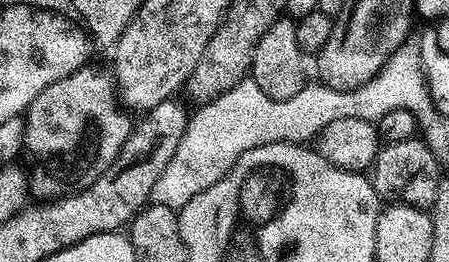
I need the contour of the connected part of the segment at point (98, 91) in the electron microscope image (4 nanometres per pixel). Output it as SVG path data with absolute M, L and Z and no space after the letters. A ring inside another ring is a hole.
M87 63L64 79L56 79L36 99L32 99L24 114L22 127L22 148L34 166L28 169L29 196L42 203L56 201L59 198L71 197L92 187L104 171L120 155L124 143L130 137L132 120L125 113L120 100L120 90L113 72L109 68L101 69L98 63Z

